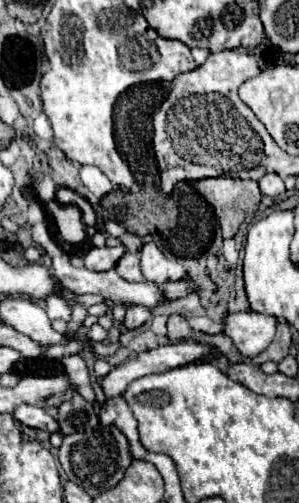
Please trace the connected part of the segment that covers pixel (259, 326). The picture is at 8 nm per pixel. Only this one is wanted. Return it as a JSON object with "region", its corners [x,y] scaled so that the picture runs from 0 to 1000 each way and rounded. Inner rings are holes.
{"region":[[[786,620],[753,632],[753,664],[813,708],[860,708],[920,668],[920,628],[866,620]]]}

